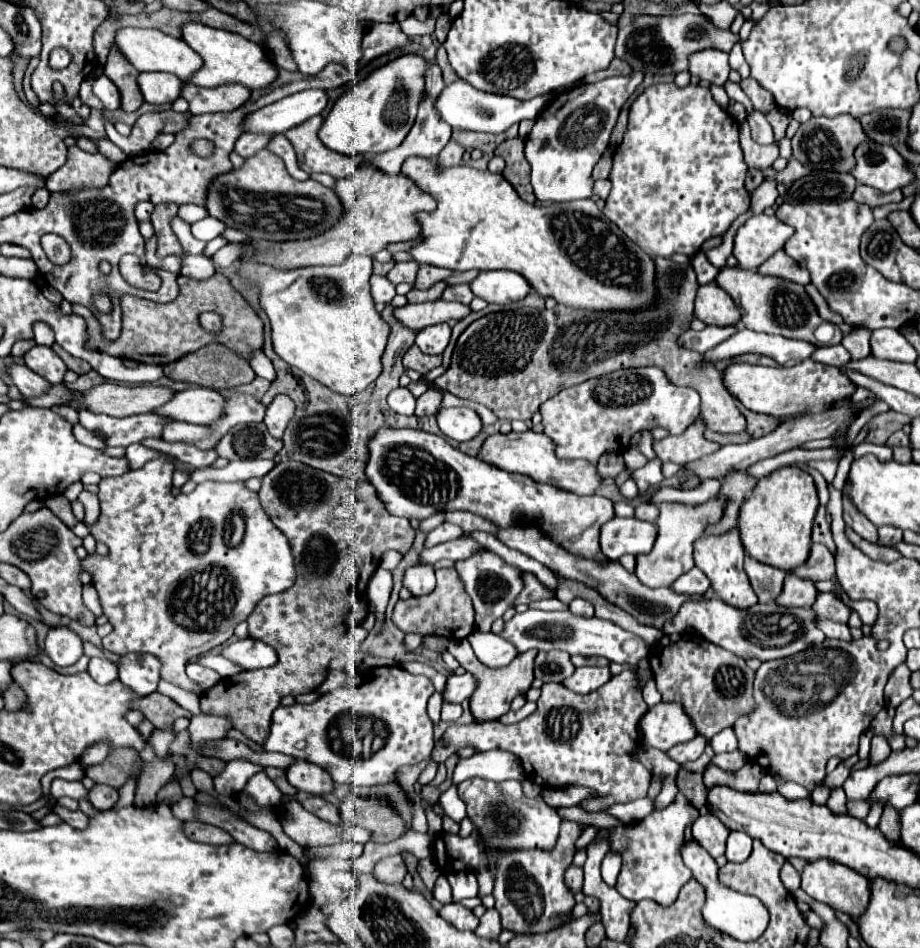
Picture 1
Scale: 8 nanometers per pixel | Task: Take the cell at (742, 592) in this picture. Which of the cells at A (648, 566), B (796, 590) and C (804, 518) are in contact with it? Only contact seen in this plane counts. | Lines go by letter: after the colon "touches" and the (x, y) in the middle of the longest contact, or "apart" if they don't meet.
A: touches (693, 548)
B: apart
C: touches (741, 540)

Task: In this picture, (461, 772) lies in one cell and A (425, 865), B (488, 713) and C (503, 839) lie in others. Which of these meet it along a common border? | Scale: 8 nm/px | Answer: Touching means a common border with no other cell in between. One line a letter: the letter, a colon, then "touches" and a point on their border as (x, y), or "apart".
A: apart
B: apart
C: touches (506, 780)

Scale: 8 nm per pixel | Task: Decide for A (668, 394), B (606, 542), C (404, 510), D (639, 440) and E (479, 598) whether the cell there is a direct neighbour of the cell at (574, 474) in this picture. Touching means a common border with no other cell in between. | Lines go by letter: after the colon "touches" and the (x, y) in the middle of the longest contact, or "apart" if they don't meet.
A: touches (566, 459)
B: apart
C: touches (532, 478)
D: apart
E: apart

